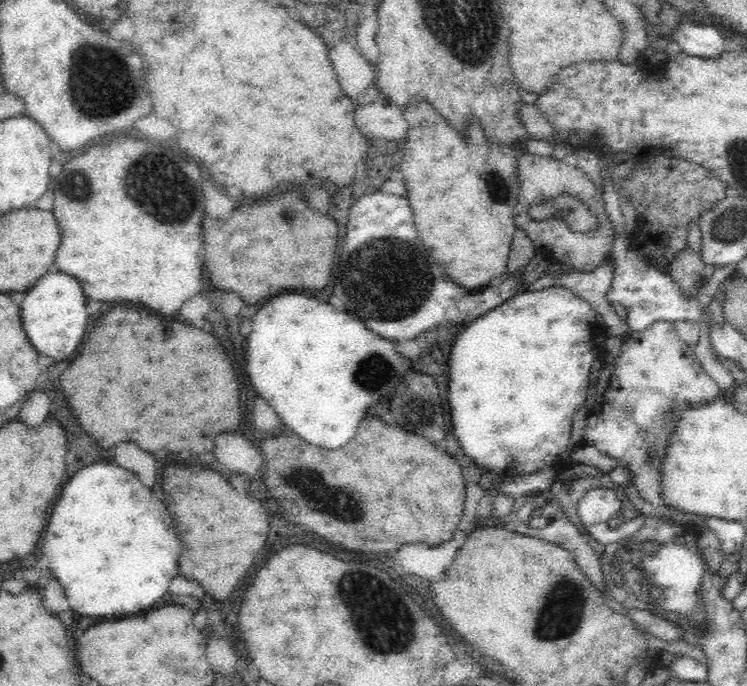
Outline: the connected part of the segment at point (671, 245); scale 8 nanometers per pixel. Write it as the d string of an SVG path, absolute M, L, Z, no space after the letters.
M648 158L646 166L640 166L628 180L622 179L626 195L641 212L629 247L653 266L668 266L674 256L687 248L688 222L697 222L702 212L712 209L728 194L730 190L724 184L710 170L683 158Z

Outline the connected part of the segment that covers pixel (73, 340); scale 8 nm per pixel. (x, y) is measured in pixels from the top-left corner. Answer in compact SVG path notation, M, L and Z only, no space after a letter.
M57 272L56 274L49 273L44 275L44 278L40 278L40 282L36 281L27 291L26 294L21 294L21 296L26 296L24 298L24 302L20 302L22 312L21 321L26 331L26 336L30 339L32 346L39 352L40 355L52 356L56 362L62 362L62 360L66 360L66 358L72 358L76 352L78 352L78 348L82 346L82 340L84 340L84 332L86 332L86 326L88 326L88 314L86 314L86 296L84 296L84 292L82 292L82 288L80 288L80 282L76 280L73 276L68 274L64 274L62 272Z

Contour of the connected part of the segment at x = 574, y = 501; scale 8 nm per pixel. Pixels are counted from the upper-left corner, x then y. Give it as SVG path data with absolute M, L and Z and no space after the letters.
M576 462L566 470L559 470L554 480L550 486L553 497L560 501L566 518L574 525L579 526L580 523L576 510L578 502L586 492L598 487L613 490L622 504L622 508L618 512L619 516L610 518L608 527L616 529L631 520L631 516L638 515L638 510L627 501L624 486L610 481L608 473L597 467Z

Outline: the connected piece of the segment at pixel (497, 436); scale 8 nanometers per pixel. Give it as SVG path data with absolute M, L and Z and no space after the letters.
M548 287L537 291L518 293L516 296L505 300L502 304L490 310L487 314L475 318L473 321L464 324L464 328L458 332L452 351L450 352L450 416L454 424L454 434L468 458L472 459L478 466L491 472L508 472L512 468L512 474L530 474L550 468L559 458L559 454L565 451L570 436L572 436L572 420L574 415L583 406L588 392L592 365L596 358L594 352L593 328L597 325L593 308L580 297L576 296L566 287Z

